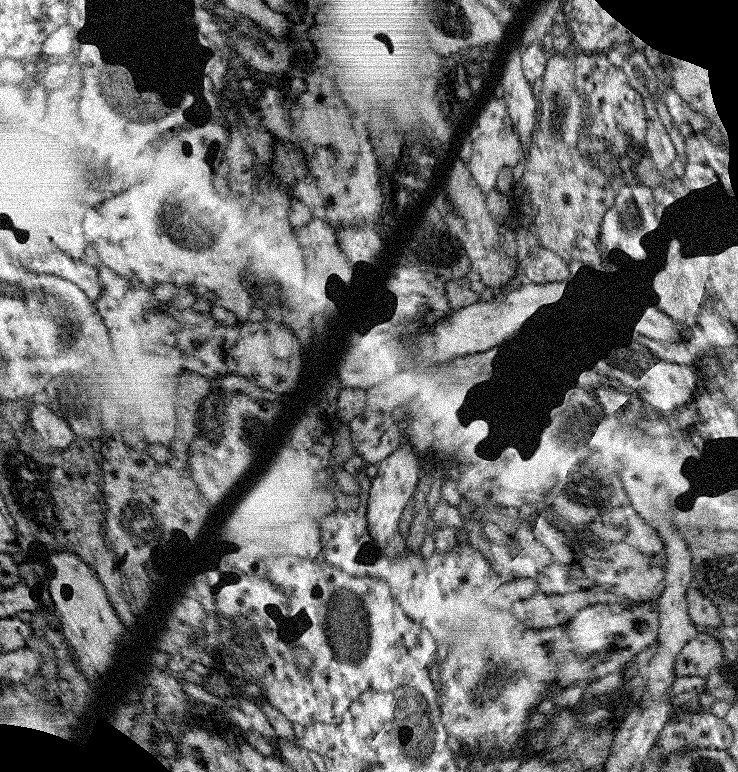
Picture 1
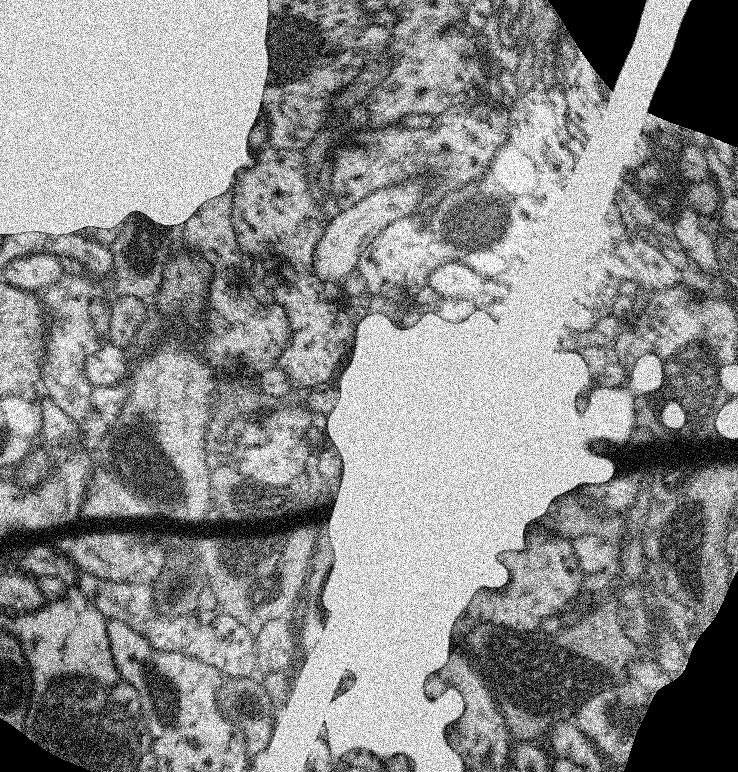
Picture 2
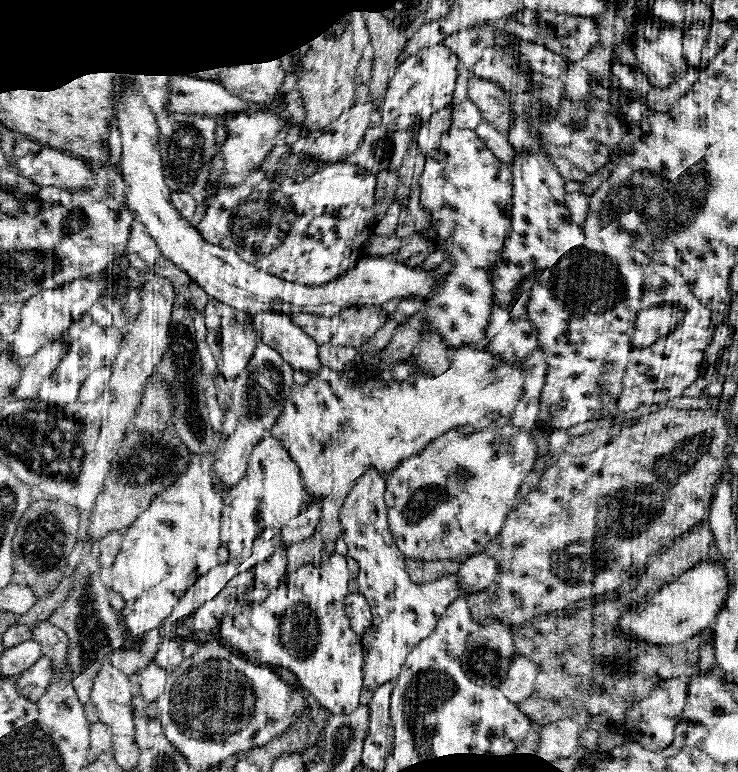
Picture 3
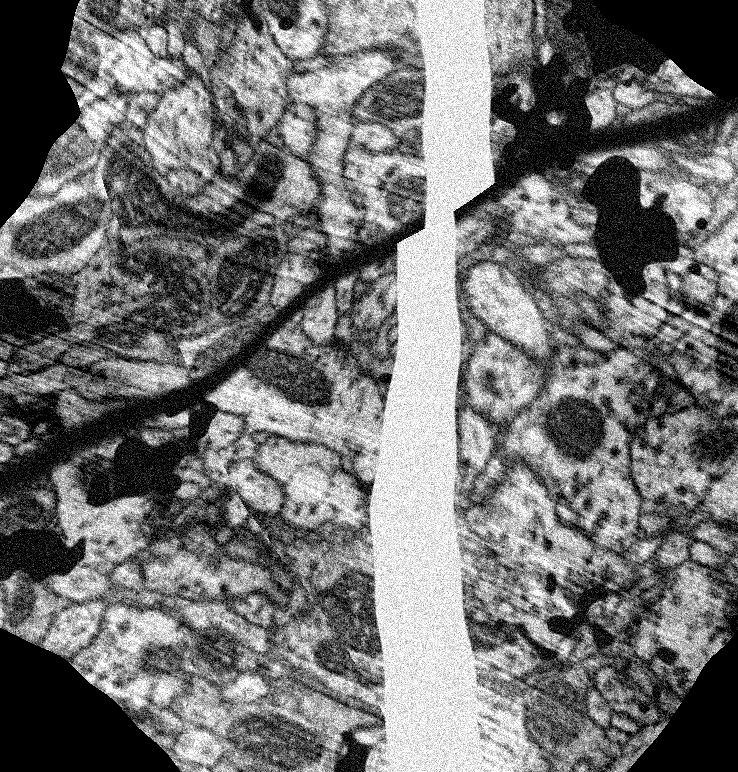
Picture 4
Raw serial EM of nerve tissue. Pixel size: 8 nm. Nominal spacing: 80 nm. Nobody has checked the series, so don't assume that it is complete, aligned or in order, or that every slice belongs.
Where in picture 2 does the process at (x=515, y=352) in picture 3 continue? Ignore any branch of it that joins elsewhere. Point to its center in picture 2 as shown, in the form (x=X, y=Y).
(x=455, y=279)

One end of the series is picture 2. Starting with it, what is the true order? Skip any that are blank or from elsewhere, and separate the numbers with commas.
2, 4, 1, 3

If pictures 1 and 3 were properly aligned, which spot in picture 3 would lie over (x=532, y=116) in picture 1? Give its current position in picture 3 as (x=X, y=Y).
(x=43, y=300)

